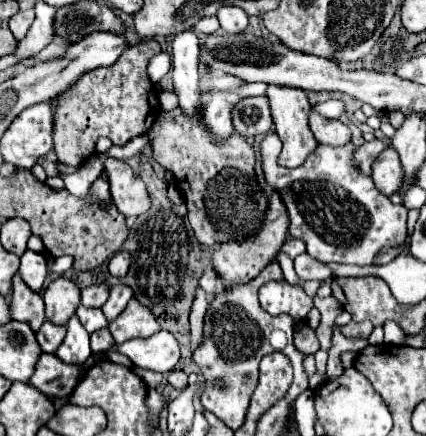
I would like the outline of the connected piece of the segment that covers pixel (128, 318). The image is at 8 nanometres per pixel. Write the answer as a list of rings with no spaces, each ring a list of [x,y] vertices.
[[[136,299],[128,303],[128,307],[116,317],[116,321],[110,323],[110,333],[116,341],[116,345],[136,339],[136,337],[150,337],[160,331],[160,325],[152,311],[144,305],[140,305]]]

